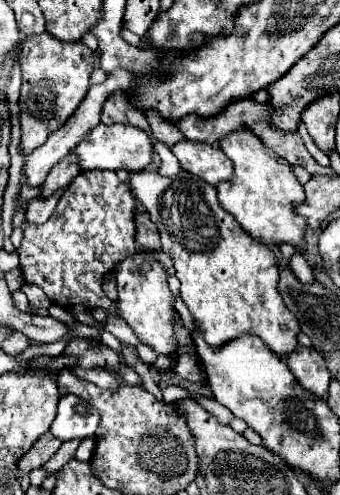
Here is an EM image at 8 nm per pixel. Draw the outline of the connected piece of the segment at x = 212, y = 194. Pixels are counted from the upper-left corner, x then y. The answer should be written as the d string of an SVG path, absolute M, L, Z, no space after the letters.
M138 171L130 175L130 189L134 191L136 199L146 207L150 219L160 229L162 247L172 257L176 277L180 281L180 297L186 303L186 307L192 311L194 321L204 335L204 341L212 349L216 349L240 335L256 335L280 359L286 359L288 353L292 353L298 347L300 323L286 309L282 295L276 289L278 287L276 257L268 247L248 237L248 233L244 233L244 229L240 229L240 225L232 221L230 213L224 213L224 209L220 209L216 187L186 171L180 171L178 177L172 179L152 171Z

